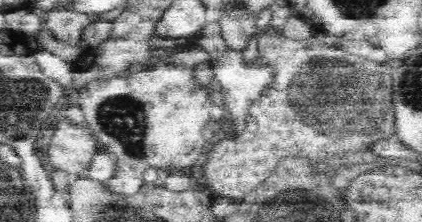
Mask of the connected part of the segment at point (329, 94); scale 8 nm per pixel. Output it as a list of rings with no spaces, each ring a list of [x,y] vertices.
[[[269,28],[267,32],[261,34],[258,37],[258,62],[264,64],[266,68],[272,72],[272,84],[269,85],[259,96],[255,99],[255,102],[249,108],[249,114],[251,114],[259,124],[257,128],[257,136],[255,140],[249,139],[248,141],[236,142],[233,140],[219,140],[211,147],[209,153],[209,160],[205,164],[205,177],[209,182],[209,190],[214,197],[225,197],[240,201],[245,198],[249,192],[255,190],[263,181],[266,181],[273,173],[276,172],[277,164],[280,160],[293,155],[303,155],[303,157],[309,158],[309,161],[315,166],[321,166],[321,162],[324,162],[324,158],[331,153],[342,153],[343,151],[363,151],[367,150],[369,144],[373,140],[379,140],[379,138],[389,138],[393,136],[394,132],[394,118],[393,107],[391,106],[391,72],[389,72],[389,66],[387,64],[375,64],[373,60],[355,60],[351,58],[349,54],[341,52],[337,46],[305,46],[305,40],[301,38],[285,38],[284,35],[277,32],[277,28]]]

